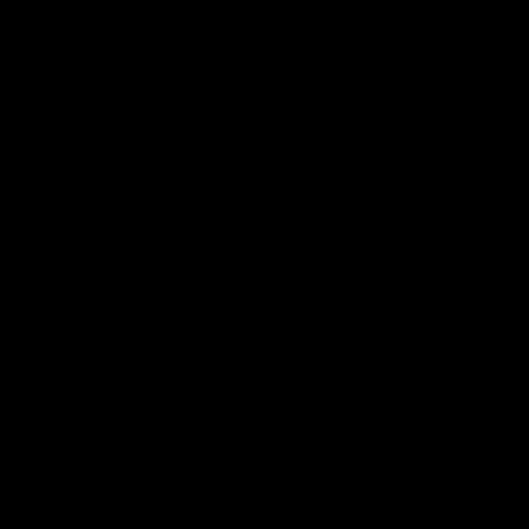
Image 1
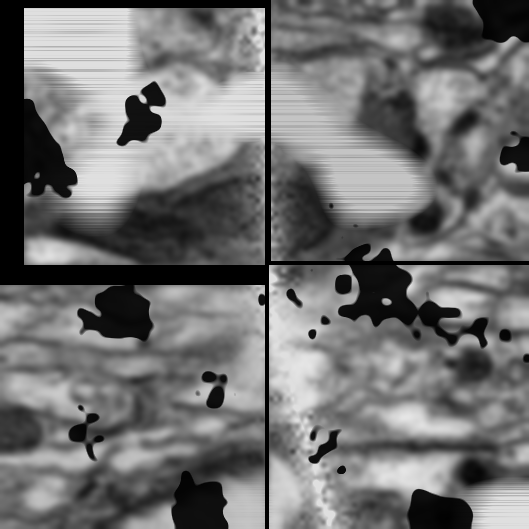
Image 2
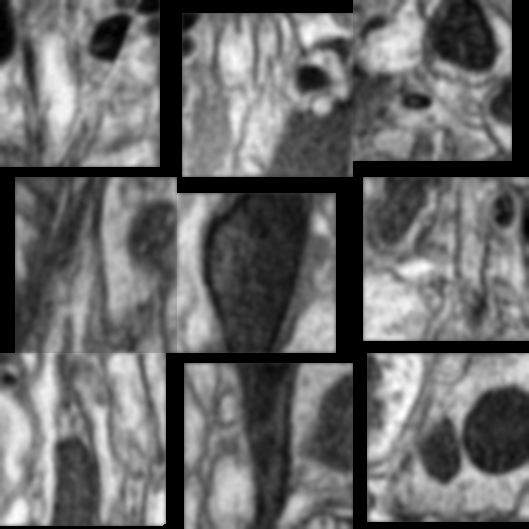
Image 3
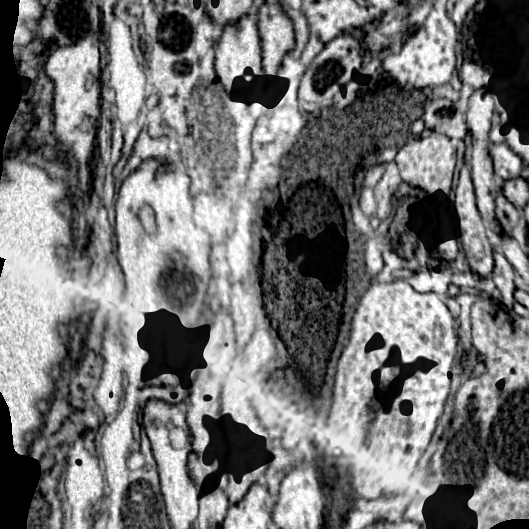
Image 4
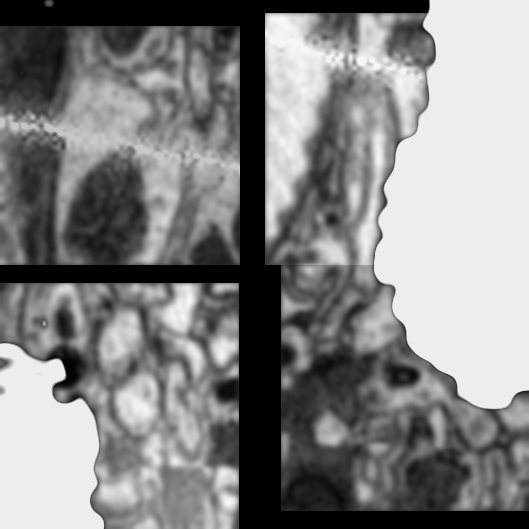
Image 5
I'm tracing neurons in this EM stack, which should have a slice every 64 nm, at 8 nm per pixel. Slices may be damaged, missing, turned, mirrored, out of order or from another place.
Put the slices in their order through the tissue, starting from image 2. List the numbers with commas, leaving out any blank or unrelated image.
2, 4, 3, 5

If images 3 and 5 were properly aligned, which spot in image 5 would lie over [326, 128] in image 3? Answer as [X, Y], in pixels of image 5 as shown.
[290, 400]

